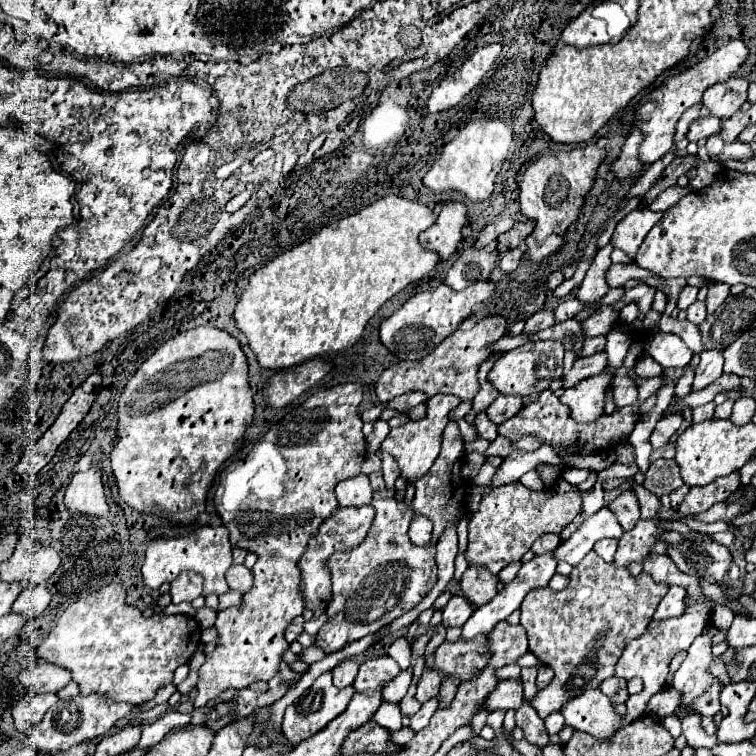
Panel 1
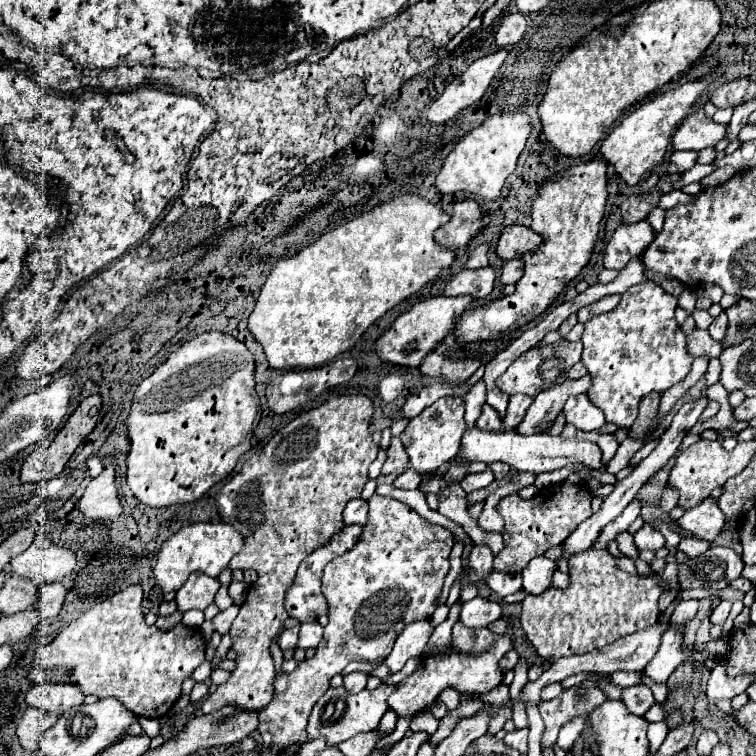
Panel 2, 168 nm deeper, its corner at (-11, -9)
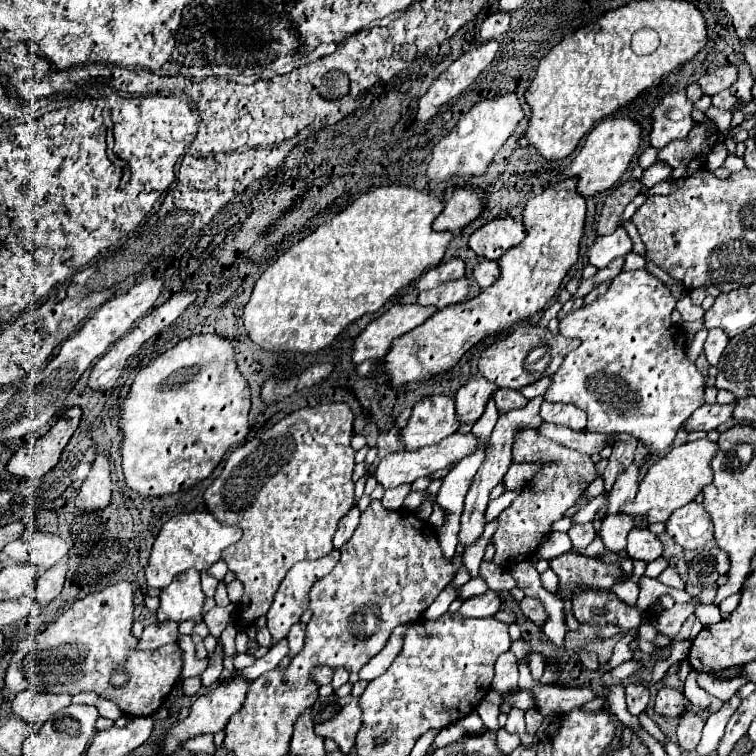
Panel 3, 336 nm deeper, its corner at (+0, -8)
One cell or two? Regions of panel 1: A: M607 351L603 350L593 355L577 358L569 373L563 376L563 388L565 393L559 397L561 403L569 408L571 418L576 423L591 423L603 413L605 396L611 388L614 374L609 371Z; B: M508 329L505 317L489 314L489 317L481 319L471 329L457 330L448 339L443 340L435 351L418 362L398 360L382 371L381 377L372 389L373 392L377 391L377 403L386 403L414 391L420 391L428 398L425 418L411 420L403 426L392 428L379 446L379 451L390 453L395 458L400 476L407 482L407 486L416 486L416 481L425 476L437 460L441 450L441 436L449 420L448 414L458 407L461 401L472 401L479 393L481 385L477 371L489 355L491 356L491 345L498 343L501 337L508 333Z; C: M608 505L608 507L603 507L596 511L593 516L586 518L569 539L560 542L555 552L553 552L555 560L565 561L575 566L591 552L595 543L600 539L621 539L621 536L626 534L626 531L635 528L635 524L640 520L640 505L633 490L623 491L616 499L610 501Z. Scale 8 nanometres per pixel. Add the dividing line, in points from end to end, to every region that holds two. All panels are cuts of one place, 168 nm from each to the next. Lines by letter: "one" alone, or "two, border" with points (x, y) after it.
A: two, border (607, 370), (588, 376), (569, 388), (565, 388)
B: two, border (428, 398), (434, 394), (449, 393), (458, 396), (462, 400)
C: two, border (608, 507), (616, 519), (625, 531)

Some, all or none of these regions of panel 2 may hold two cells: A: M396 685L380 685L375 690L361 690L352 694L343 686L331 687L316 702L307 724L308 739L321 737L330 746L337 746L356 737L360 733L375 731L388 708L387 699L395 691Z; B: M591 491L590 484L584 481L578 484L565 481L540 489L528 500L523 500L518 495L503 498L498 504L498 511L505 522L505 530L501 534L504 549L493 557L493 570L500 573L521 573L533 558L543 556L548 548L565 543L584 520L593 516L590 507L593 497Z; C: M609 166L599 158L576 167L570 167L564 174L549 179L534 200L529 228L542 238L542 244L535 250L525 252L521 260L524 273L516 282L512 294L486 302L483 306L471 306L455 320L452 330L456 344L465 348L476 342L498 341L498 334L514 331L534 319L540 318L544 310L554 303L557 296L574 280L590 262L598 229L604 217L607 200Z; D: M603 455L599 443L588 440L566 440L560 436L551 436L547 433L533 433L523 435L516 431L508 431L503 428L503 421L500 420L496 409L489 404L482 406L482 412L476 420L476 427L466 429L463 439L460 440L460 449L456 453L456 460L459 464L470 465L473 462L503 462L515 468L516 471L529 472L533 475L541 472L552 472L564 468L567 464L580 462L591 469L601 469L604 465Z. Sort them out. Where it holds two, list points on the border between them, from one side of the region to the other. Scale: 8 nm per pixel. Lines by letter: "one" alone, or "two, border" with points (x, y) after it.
A: one
B: one
C: one
D: two, border (475, 427), (492, 431), (499, 431), (502, 427)

